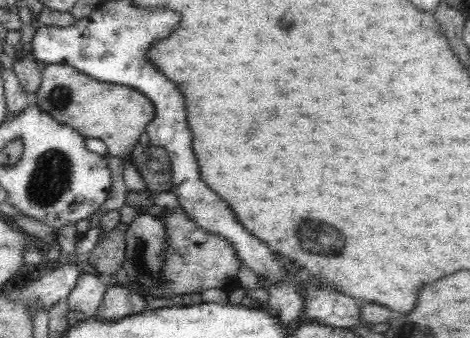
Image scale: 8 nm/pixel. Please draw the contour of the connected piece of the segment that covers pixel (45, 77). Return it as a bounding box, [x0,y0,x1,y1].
[32,64,154,160]

